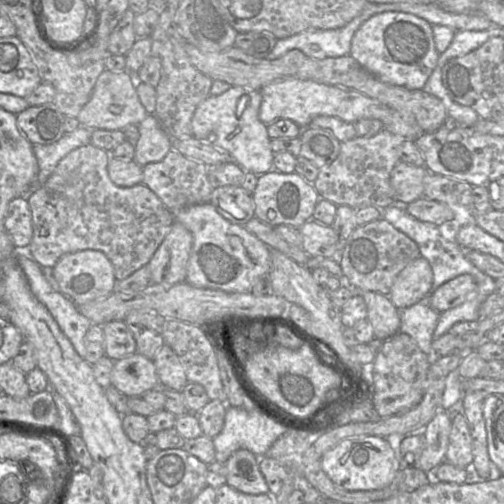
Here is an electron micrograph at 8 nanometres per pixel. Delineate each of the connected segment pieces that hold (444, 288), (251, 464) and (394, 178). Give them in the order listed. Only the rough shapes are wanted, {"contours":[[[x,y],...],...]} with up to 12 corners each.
{"contours":[[[461,274],[437,288],[430,305],[444,312],[470,299],[476,281]],[[246,449],[225,462],[226,484],[268,494],[257,458]],[[399,161],[390,176],[395,204],[423,197],[428,170]]]}

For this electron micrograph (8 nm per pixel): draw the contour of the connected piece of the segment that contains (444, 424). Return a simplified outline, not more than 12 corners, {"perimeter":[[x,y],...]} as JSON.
{"perimeter":[[440,409],[425,426],[416,468],[430,472],[445,460],[451,431]]}

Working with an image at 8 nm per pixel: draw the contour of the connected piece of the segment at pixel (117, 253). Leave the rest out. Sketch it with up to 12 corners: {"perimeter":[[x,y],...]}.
{"perimeter":[[111,153],[63,157],[27,200],[42,268],[92,249],[117,280],[147,265],[175,221]]}

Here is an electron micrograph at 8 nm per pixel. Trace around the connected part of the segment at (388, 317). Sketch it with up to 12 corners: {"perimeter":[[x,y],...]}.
{"perimeter":[[355,291],[367,306],[374,337],[386,340],[400,330],[400,310],[388,296]]}

